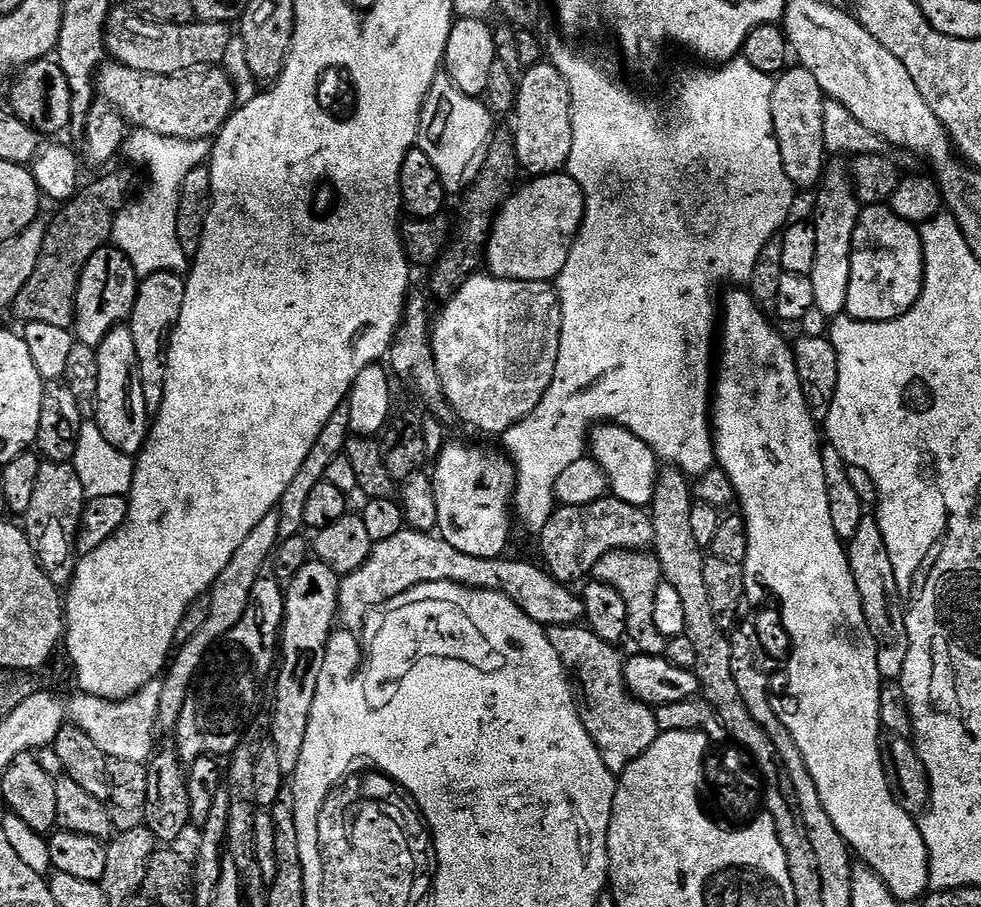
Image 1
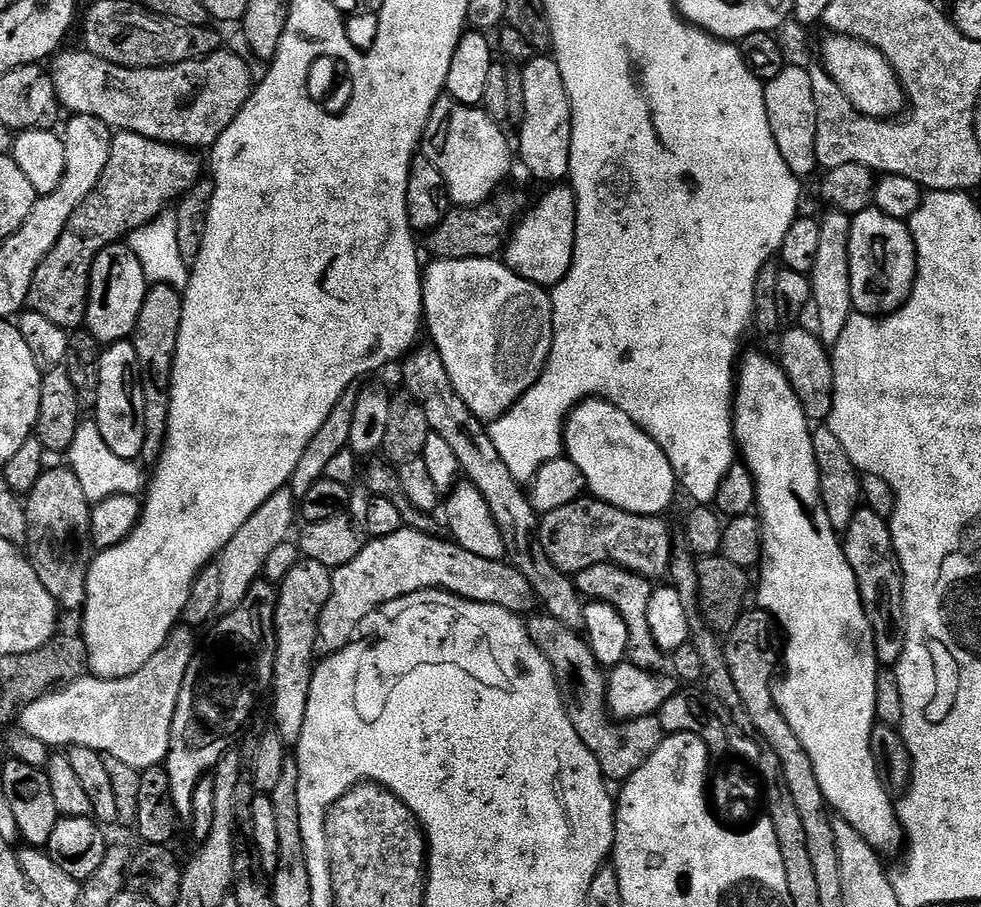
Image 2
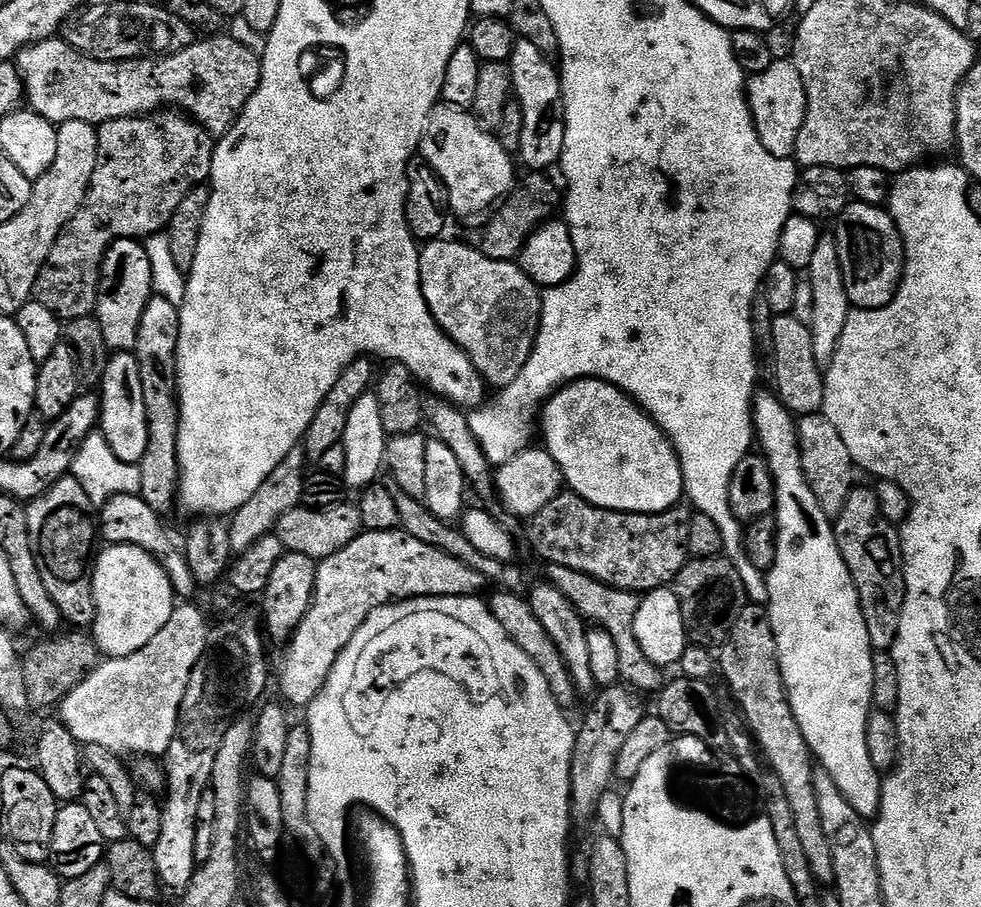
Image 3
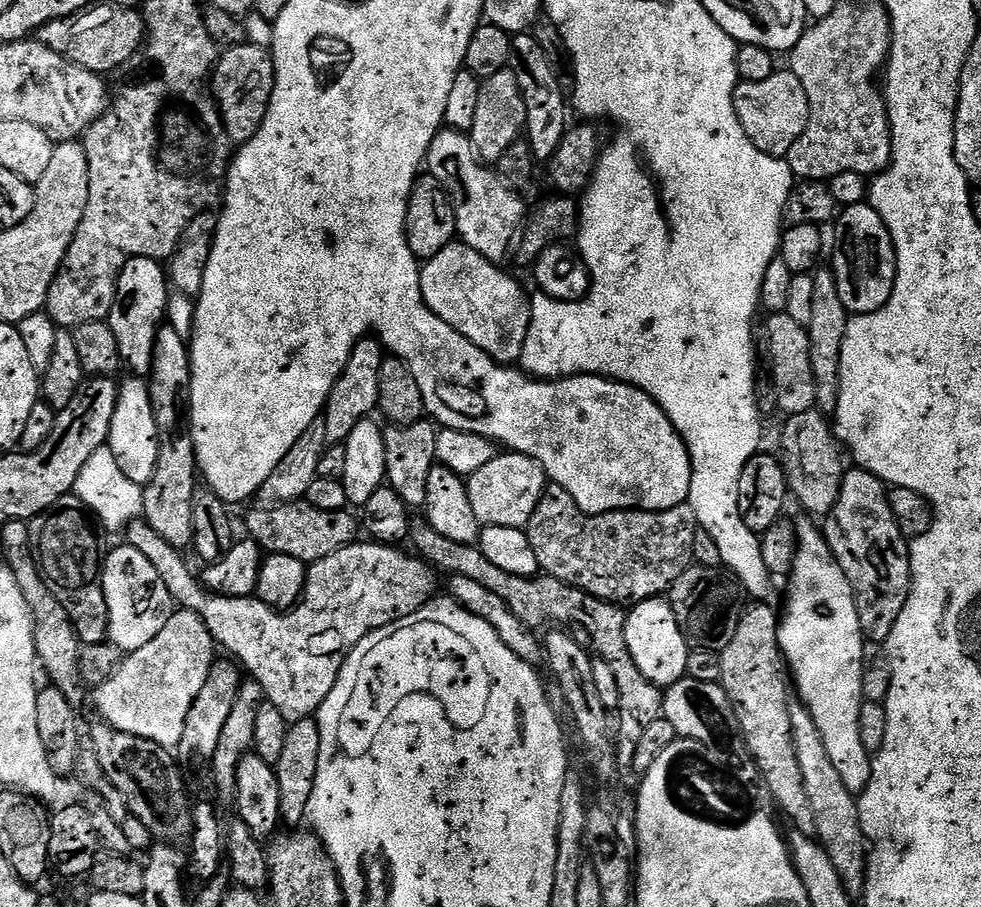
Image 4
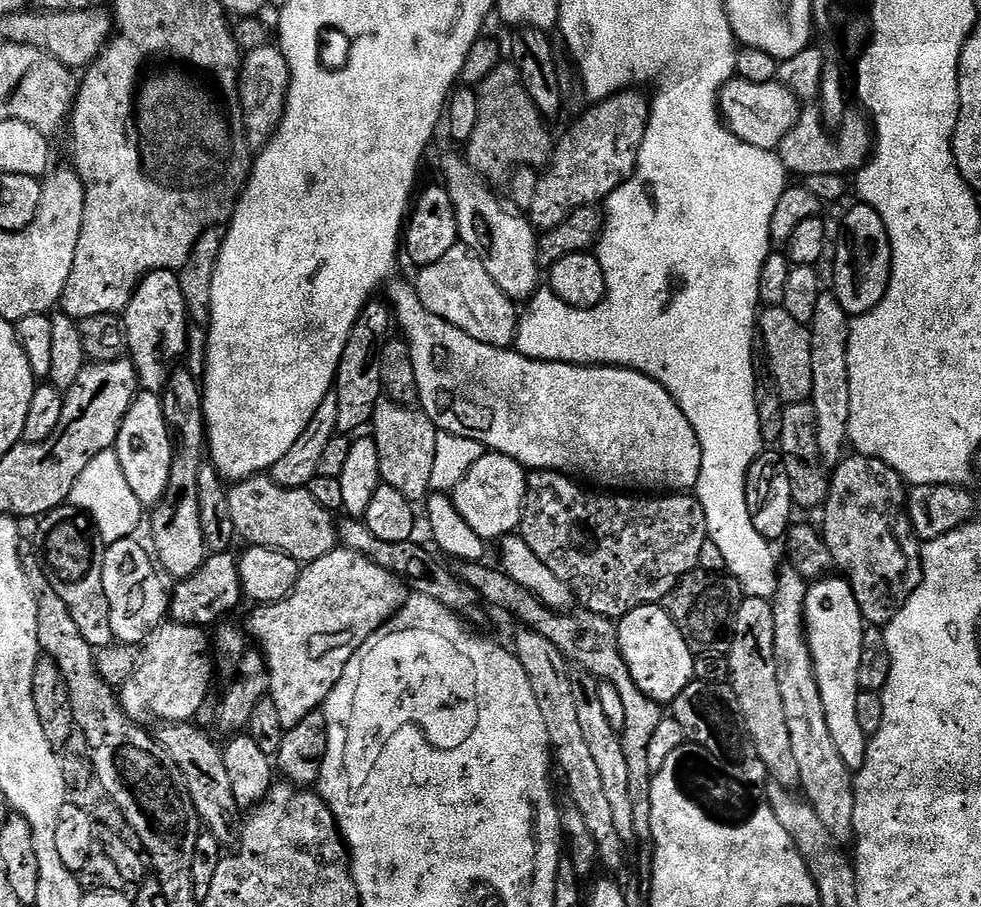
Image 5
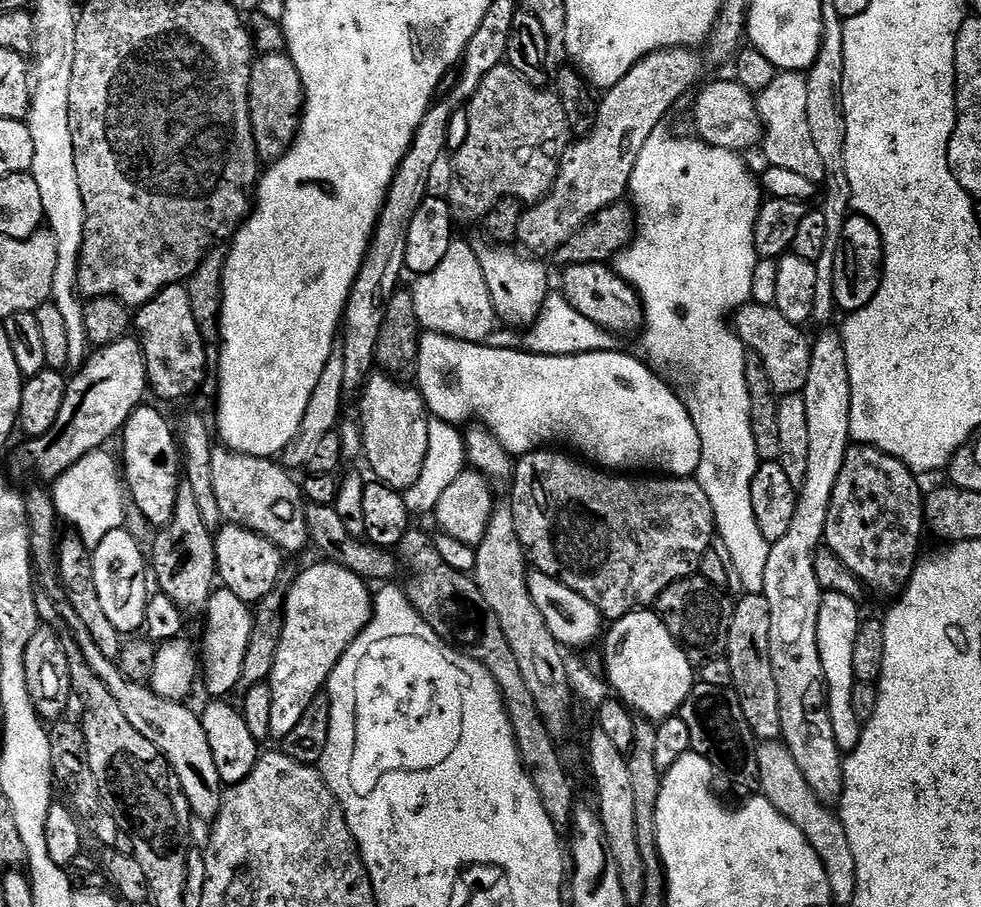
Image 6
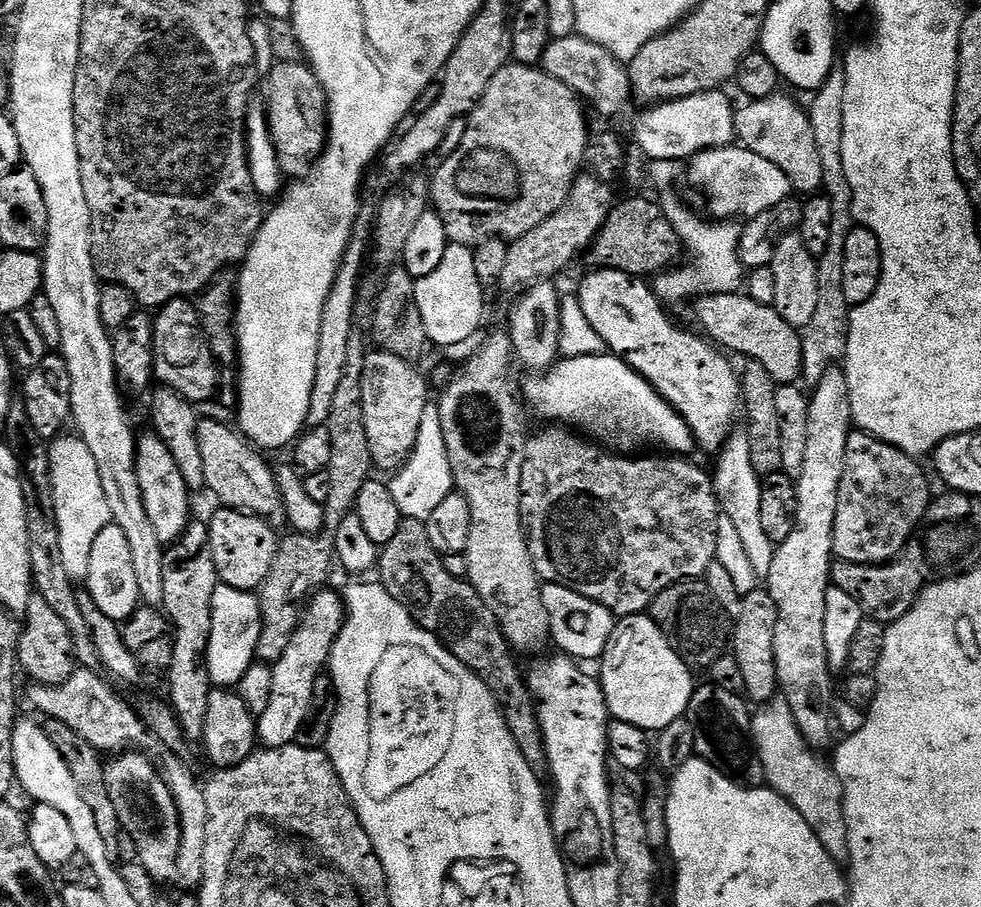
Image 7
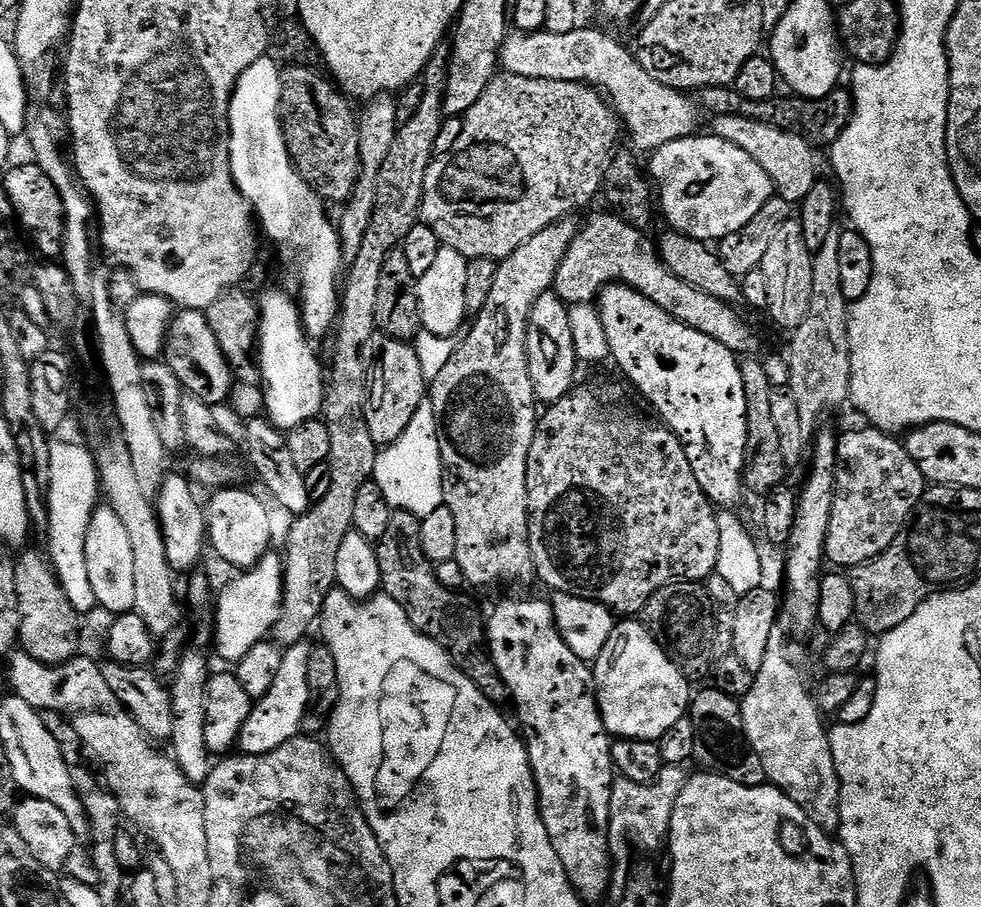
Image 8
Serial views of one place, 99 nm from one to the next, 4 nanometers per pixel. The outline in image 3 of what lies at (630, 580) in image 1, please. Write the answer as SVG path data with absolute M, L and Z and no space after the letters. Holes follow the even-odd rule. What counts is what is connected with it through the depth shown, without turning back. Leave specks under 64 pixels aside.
M548 564L546 570L548 570L547 579L566 598L570 598L570 602L574 602L580 617L589 625L606 630L606 634L610 634L610 638L614 640L614 646L618 648L621 681L640 694L659 693L666 683L665 669L650 662L650 658L642 654L642 646L638 646L638 638L634 638L634 614L638 614L641 597L635 592L612 588L601 580L595 580L578 570L570 570L566 566Z

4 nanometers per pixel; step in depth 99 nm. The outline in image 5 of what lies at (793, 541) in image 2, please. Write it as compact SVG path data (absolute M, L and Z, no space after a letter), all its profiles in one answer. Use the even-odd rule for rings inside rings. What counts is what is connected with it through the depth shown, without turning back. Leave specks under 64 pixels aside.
M832 574L817 579L809 587L804 603L804 626L818 690L822 694L822 706L826 706L826 726L830 726L830 738L834 738L834 746L838 746L842 762L846 762L848 768L858 770L866 758L869 742L862 726L858 726L858 693L861 691L858 686L858 662L862 659L862 638L866 625L847 579Z

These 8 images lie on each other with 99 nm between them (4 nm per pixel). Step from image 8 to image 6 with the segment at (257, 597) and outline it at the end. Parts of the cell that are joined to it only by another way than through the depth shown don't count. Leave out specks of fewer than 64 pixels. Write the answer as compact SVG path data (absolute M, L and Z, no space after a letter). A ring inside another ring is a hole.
M225 588L215 589L208 600L206 609L206 626L204 640L200 649L202 663L202 686L204 684L209 697L223 699L239 687L243 659L246 658L247 647L250 646L250 634L253 633L255 617L251 607Z

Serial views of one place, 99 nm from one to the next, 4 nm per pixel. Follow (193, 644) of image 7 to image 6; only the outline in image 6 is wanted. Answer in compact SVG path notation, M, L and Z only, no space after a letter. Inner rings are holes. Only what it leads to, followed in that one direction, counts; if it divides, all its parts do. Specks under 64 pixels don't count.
M181 483L174 514L165 528L155 533L156 542L150 548L150 572L160 583L159 591L180 607L180 611L191 614L207 609L208 600L218 584L216 570L216 537L202 522L201 509L194 498L193 487Z

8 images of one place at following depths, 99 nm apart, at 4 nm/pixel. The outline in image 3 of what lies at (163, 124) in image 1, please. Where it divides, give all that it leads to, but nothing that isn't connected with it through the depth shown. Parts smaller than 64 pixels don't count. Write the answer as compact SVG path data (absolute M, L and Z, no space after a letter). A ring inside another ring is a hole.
M221 34L197 39L191 47L159 58L108 64L105 60L84 56L77 48L69 46L67 39L53 38L24 48L14 58L14 63L27 107L57 126L74 123L99 126L109 124L112 120L144 118L159 113L156 112L159 108L169 104L172 108L181 108L184 111L181 113L191 117L209 136L224 138L236 127L237 120L244 115L244 108L260 89L261 57L254 53L252 48L242 46L239 39L231 40L228 34Z

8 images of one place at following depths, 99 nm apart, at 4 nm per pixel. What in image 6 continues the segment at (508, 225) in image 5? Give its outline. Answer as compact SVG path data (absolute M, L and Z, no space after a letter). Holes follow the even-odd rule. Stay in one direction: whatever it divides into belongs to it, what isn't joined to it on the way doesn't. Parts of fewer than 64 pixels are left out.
M495 242L487 243L475 245L476 257L482 266L482 274L486 274L490 302L494 306L499 323L517 330L527 329L538 318L550 294L548 272L540 265L543 263L539 259L528 254L519 256L514 250L515 247L501 246Z

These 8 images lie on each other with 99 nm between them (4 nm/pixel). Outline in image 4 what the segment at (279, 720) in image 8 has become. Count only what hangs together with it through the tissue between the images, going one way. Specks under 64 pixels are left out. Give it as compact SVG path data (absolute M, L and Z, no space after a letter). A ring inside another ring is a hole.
M143 518L132 521L126 529L126 535L128 535L127 547L138 550L138 554L143 554L146 562L150 562L154 570L158 570L158 578L162 578L166 590L172 596L173 605L179 606L185 612L198 614L198 618L206 622L206 630L210 630L212 639L217 645L223 651L225 648L229 652L225 653L235 658L239 667L251 679L259 682L267 703L278 706L282 718L290 722L315 717L322 702L326 702L330 690L334 690L334 682L338 682L338 674L345 659L351 654L352 648L358 646L358 642L362 642L362 638L366 638L374 630L385 628L387 624L395 624L397 620L414 614L437 595L437 573L432 565L419 556L415 554L407 556L406 553L400 552L404 550L391 544L357 542L330 554L330 558L311 565L300 603L291 610L277 610L266 602L256 599L255 595L230 598L208 591L201 577L197 573L195 576L191 566L184 561L185 553L159 537Z

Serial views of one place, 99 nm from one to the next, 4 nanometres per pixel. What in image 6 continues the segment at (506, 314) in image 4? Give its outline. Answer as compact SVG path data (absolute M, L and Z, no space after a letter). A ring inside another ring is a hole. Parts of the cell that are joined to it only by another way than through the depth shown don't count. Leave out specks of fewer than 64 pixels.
M460 238L453 239L442 262L438 262L438 266L430 270L430 274L415 277L414 283L416 285L411 285L410 291L421 329L478 344L484 342L497 327L498 317L490 302L486 274L482 274L476 249L471 243L468 245Z

